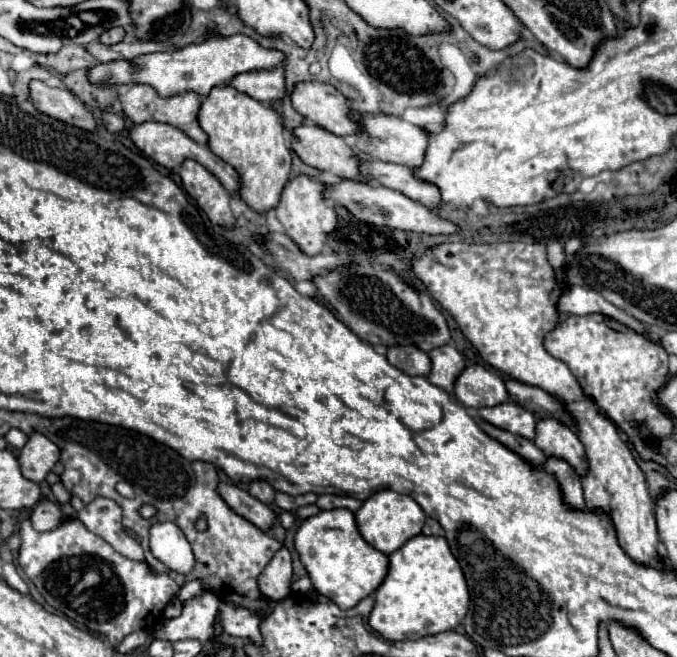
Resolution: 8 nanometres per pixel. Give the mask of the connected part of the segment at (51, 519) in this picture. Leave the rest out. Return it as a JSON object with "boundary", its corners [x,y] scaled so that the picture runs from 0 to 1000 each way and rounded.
{"boundary":[[[61,760],[46,781],[46,796],[55,808],[72,808],[81,805],[90,796],[90,772],[84,763]]]}

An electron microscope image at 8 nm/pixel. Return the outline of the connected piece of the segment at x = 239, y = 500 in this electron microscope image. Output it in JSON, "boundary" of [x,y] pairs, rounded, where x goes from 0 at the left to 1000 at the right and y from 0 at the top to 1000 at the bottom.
{"boundary":[[[326,735],[326,738],[323,738],[323,750],[326,750],[326,756],[332,760],[332,766],[335,766],[347,781],[353,781],[356,787],[362,787],[365,793],[371,793],[371,796],[380,799],[383,805],[394,808],[394,805],[403,802],[403,796],[406,796],[406,790],[409,790],[409,781],[406,781],[397,769],[391,769],[391,766],[380,763],[377,756],[371,756],[365,747],[353,744],[350,738]]]}

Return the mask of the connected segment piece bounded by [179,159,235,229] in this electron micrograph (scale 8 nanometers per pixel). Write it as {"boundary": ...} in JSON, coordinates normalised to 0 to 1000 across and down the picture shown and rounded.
{"boundary":[[[282,242],[267,251],[264,266],[267,266],[273,291],[291,306],[291,312],[303,321],[312,339],[332,349],[347,346],[347,330],[338,315],[341,297],[321,275],[321,269],[315,269],[300,251]]]}

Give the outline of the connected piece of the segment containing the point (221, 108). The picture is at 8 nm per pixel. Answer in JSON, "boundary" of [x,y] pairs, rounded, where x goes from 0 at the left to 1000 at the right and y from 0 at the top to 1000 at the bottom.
{"boundary":[[[341,129],[309,139],[294,169],[294,190],[309,205],[312,230],[356,266],[356,303],[377,321],[397,321],[412,309],[415,291],[427,275],[430,230],[418,205],[418,178],[400,160],[386,157]]]}

